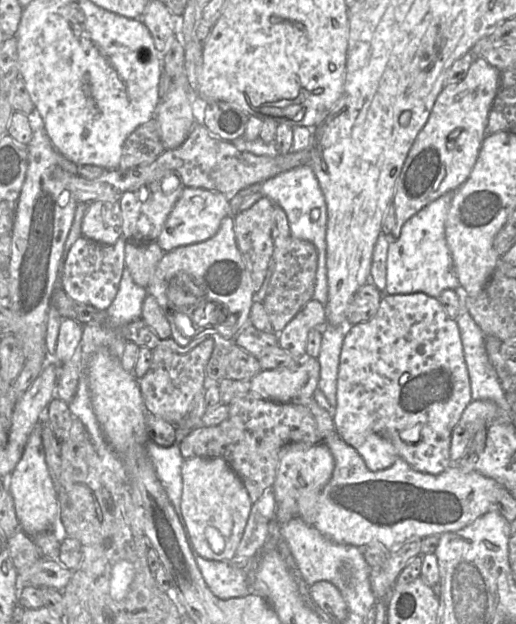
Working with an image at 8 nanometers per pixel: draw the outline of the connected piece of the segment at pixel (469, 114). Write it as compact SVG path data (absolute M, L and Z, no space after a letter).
M475 57L461 82L441 90L397 179L391 202L396 214L391 239L397 239L405 222L422 208L444 194L455 192L468 179L487 135L489 113L499 81L499 71L483 57Z

